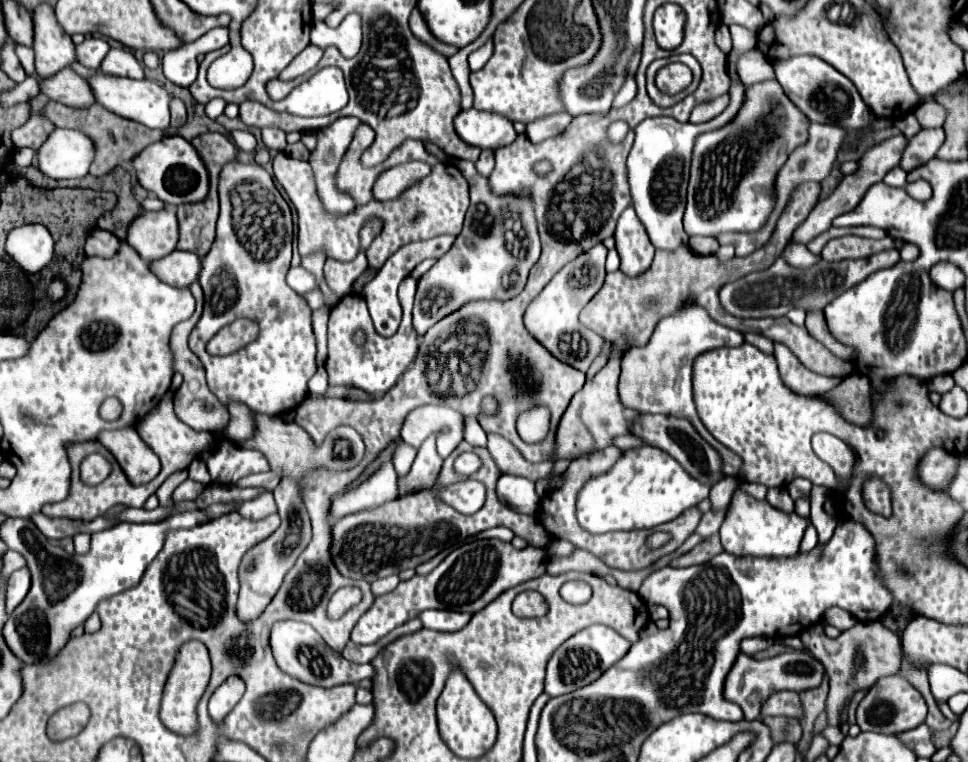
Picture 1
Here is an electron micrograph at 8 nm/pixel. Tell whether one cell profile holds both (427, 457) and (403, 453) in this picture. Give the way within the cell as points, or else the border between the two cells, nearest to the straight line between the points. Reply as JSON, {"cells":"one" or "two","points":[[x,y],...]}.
{"cells":"two","points":[[416,458],[417,449]]}

